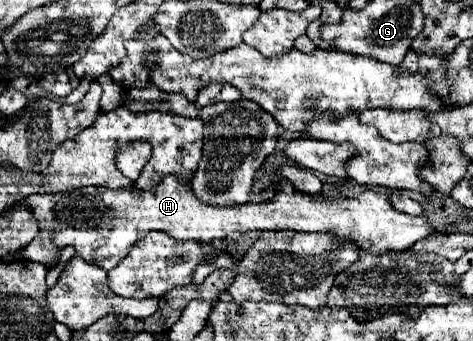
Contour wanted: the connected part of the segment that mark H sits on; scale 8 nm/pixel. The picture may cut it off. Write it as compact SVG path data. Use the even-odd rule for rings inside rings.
M167 176L165 182L161 182L153 190L137 190L137 188L125 188L125 190L111 190L103 186L85 186L77 188L71 192L61 192L61 194L33 194L27 198L29 206L37 214L39 220L39 236L29 244L29 248L23 248L23 258L39 262L47 268L53 268L57 262L59 250L63 246L73 246L81 258L85 258L91 264L97 264L105 270L115 268L125 252L141 240L147 232L151 230L161 230L167 232L169 236L177 240L197 240L197 242L211 242L217 238L229 238L235 232L249 232L249 230L297 230L297 232L333 232L341 240L353 240L359 248L371 250L375 254L381 254L385 250L405 250L411 244L437 234L435 228L429 226L425 216L411 216L403 214L393 208L389 196L385 192L361 192L355 198L335 198L335 200L325 200L325 198L305 198L305 196L295 196L293 194L293 184L285 180L283 190L279 196L275 196L271 202L261 202L261 204L241 204L237 208L211 208L209 204L201 204L191 194L189 182Z

